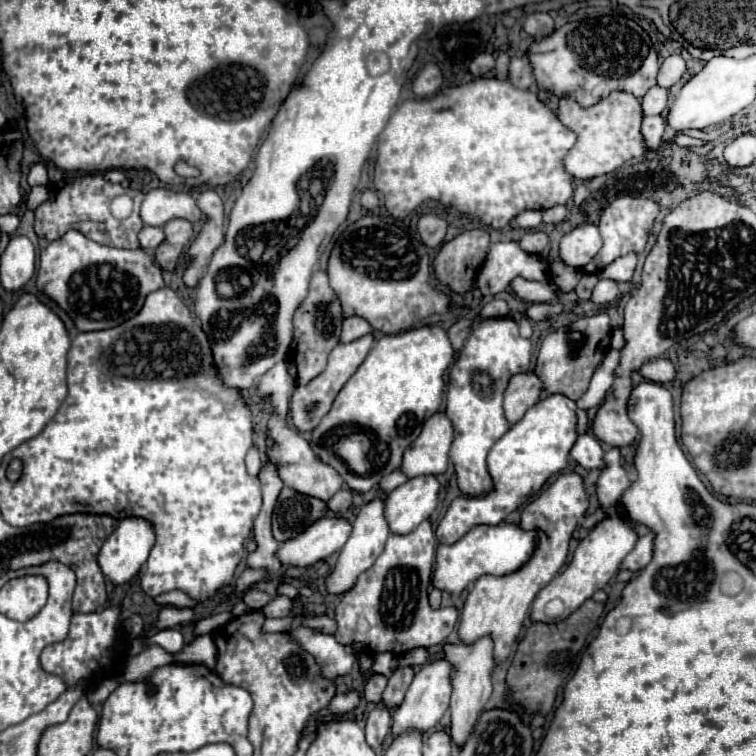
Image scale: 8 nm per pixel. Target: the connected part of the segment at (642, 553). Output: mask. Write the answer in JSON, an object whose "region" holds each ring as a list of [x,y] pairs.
{"region":[[[652,532],[640,536],[636,546],[632,548],[632,552],[622,560],[620,568],[626,568],[630,572],[640,572],[652,558],[652,540],[654,540]]]}

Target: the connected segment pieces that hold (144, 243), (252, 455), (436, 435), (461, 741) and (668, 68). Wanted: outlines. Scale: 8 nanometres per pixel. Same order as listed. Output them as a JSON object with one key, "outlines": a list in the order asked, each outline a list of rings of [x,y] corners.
{"outlines":[[[[144,226],[138,234],[138,240],[140,240],[140,246],[146,250],[146,248],[156,248],[162,240],[164,240],[164,232],[162,228],[154,228],[154,226]]],[[[250,448],[248,456],[246,456],[246,470],[248,470],[248,474],[250,474],[250,476],[258,476],[260,468],[262,468],[260,454],[258,454],[258,450],[256,450],[256,448]]],[[[436,412],[426,420],[420,436],[406,448],[400,470],[408,478],[440,476],[448,466],[448,450],[454,438],[452,422],[444,412]]],[[[480,638],[474,644],[444,644],[442,646],[442,656],[444,660],[450,662],[452,674],[450,674],[450,684],[452,684],[452,698],[450,698],[450,738],[452,742],[462,748],[480,716],[484,710],[490,694],[492,694],[492,680],[490,674],[494,670],[494,658],[492,658],[492,640],[490,638]]],[[[672,54],[672,56],[664,58],[664,62],[658,70],[658,86],[670,88],[672,84],[676,84],[682,78],[684,72],[686,72],[686,62],[680,54]]]]}

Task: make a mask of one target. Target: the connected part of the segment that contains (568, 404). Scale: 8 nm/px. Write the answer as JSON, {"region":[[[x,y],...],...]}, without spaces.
{"region":[[[552,394],[540,402],[536,402],[522,420],[518,420],[516,424],[510,426],[510,430],[490,448],[488,452],[488,472],[492,476],[492,490],[488,494],[482,496],[458,496],[450,502],[444,518],[440,520],[438,528],[436,528],[436,538],[440,544],[454,544],[458,538],[462,538],[462,534],[466,534],[466,530],[470,530],[470,526],[476,524],[498,524],[508,516],[506,508],[520,508],[524,502],[528,502],[532,496],[536,496],[540,492],[540,488],[544,486],[544,482],[552,476],[562,472],[568,466],[568,454],[570,454],[570,446],[574,446],[576,442],[576,406],[574,400],[562,396],[562,394]]]}

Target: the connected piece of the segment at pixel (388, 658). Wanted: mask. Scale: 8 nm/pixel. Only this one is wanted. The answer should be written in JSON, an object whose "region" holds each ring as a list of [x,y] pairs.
{"region":[[[376,654],[374,662],[370,666],[370,672],[378,672],[378,674],[390,676],[396,666],[398,666],[398,660],[396,660],[394,654]]]}

